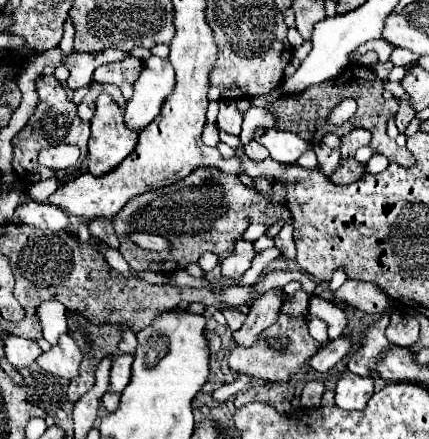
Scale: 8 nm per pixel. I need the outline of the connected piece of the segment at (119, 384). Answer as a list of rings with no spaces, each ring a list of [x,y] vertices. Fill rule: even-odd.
[[[120,355],[114,359],[110,369],[110,387],[108,393],[122,393],[130,381],[130,365],[132,355]]]

